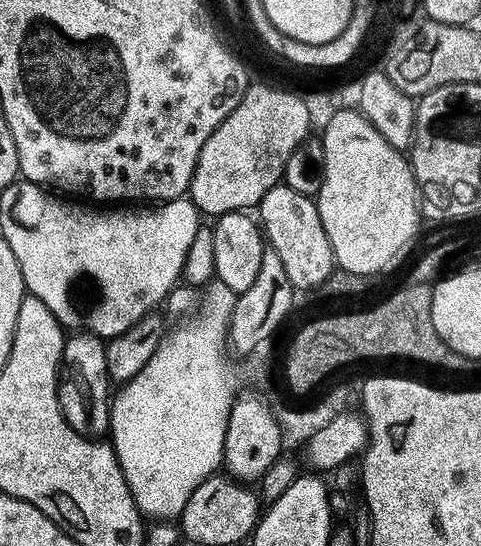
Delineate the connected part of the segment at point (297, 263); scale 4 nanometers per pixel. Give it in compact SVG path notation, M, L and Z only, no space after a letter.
M286 183L273 186L260 199L257 206L257 221L263 230L266 244L281 259L285 272L289 274L289 283L296 290L313 291L337 266L333 247L329 243L329 235L325 235L325 227L321 227L321 215L315 197L306 197L301 191L293 191Z

